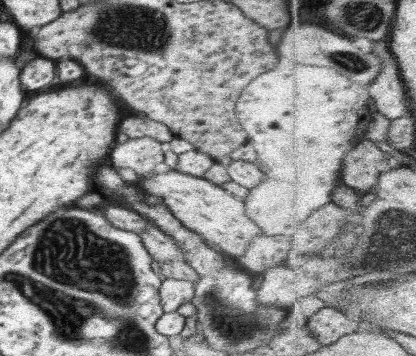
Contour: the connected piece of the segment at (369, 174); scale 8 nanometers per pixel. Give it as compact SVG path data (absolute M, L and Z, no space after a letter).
M365 137L345 155L343 183L362 194L376 192L381 177L377 167L389 157L387 152L375 145L375 141Z

